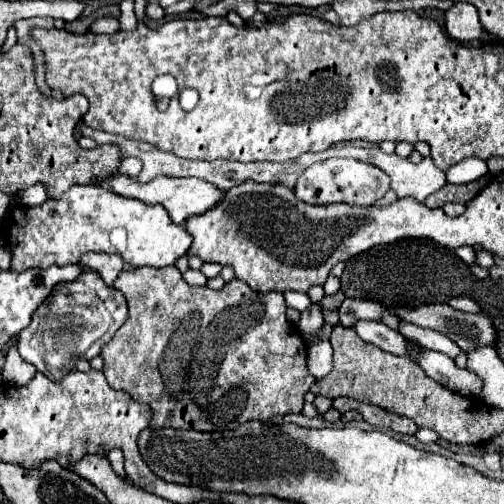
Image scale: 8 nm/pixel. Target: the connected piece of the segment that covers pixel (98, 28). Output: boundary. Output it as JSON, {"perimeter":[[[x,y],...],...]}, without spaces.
{"perimeter":[[[103,17],[103,19],[97,19],[89,27],[89,31],[97,33],[97,35],[101,35],[101,33],[115,33],[115,31],[119,31],[119,21],[113,19],[113,17]]]}

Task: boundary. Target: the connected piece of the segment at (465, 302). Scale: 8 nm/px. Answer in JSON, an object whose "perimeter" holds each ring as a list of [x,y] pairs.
{"perimeter":[[[465,295],[453,297],[448,304],[451,307],[455,307],[455,309],[461,309],[461,311],[471,311],[471,313],[477,313],[479,311],[479,305],[471,297],[465,297]]]}

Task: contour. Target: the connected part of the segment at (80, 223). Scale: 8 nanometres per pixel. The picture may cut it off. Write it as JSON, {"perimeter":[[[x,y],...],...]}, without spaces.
{"perimeter":[[[73,185],[59,201],[45,201],[37,207],[15,209],[7,221],[9,225],[9,243],[13,251],[11,271],[27,271],[33,267],[47,269],[51,265],[69,265],[79,263],[79,257],[95,251],[95,253],[117,253],[133,267],[167,267],[175,265],[179,257],[185,257],[191,247],[191,233],[183,225],[175,225],[167,215],[163,205],[147,205],[139,199],[119,197],[111,189],[101,185]]]}

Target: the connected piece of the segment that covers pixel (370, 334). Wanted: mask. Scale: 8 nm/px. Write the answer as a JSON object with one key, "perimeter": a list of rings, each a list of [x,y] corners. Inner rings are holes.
{"perimeter":[[[363,319],[363,321],[359,321],[359,323],[353,325],[353,331],[363,341],[367,341],[367,343],[371,343],[371,345],[387,351],[387,353],[407,357],[407,343],[409,341],[399,331],[387,327],[381,321],[365,321]]]}

